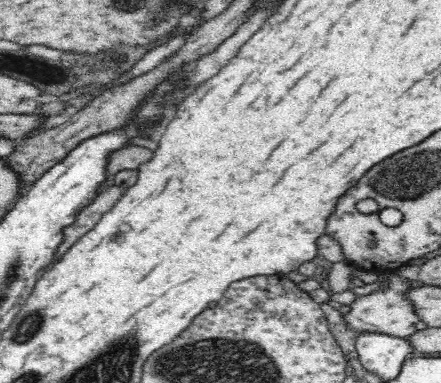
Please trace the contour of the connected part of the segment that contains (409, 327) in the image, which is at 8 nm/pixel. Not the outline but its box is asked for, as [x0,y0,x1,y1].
[343,274,418,339]

